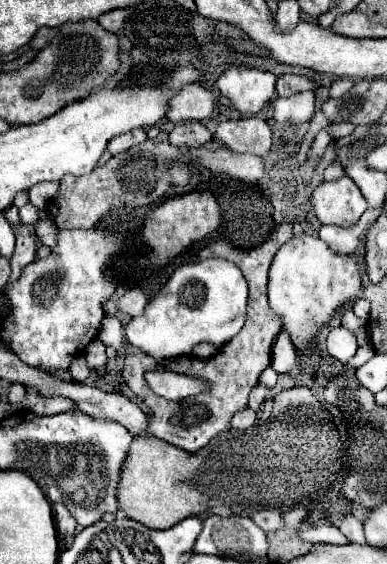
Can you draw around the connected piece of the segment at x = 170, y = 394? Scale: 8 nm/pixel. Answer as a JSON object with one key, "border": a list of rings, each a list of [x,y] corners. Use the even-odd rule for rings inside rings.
{"border":[[[154,368],[146,372],[148,386],[166,400],[184,400],[194,394],[210,390],[210,384],[204,380],[198,380],[194,376],[184,376],[180,372],[170,372],[168,368]]]}

